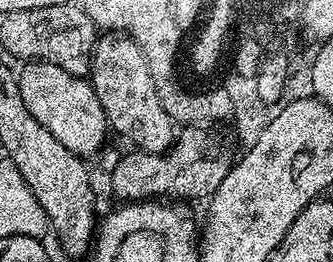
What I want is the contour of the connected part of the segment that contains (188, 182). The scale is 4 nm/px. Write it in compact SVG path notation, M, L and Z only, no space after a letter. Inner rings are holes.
M188 126L183 129L184 132L175 137L174 143L167 152L141 152L139 150L129 151L129 156L119 161L116 167L111 169L112 192L117 196L120 202L135 202L138 200L154 200L157 198L175 198L177 201L187 201L187 196L192 200L203 201L210 198L222 186L222 178L232 168L234 155L232 148L223 140L222 137L208 126Z

